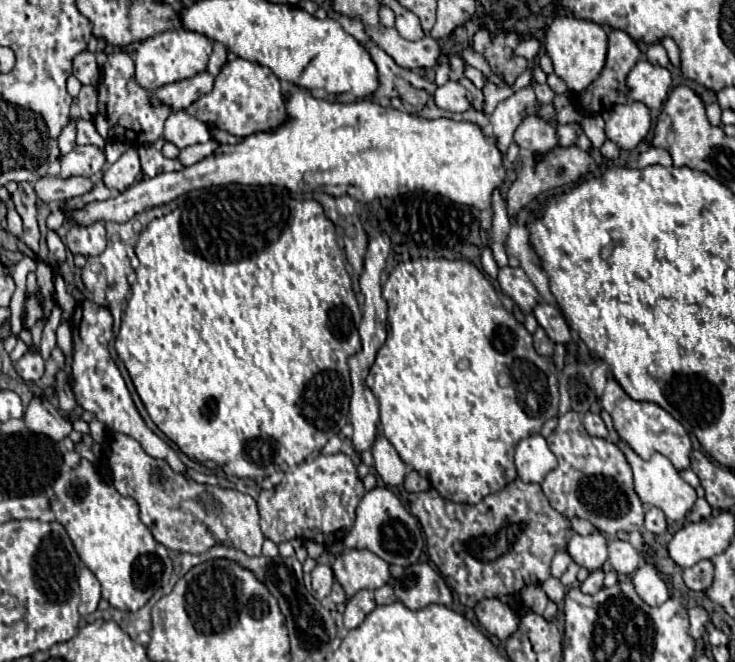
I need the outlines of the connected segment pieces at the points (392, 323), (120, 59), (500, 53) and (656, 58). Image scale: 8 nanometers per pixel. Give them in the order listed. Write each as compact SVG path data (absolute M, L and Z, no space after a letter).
M421 258L421 260L409 260L397 264L397 268L389 274L387 284L383 286L383 298L387 300L387 340L379 348L377 358L371 366L371 372L367 376L367 386L373 390L373 394L379 400L379 412L381 412L381 432L383 436L395 446L401 460L417 470L421 476L425 476L431 486L447 500L451 502L465 502L465 504L477 504L487 494L503 490L509 482L517 478L517 470L513 464L513 452L519 440L541 432L543 424L557 416L559 412L559 390L557 390L557 368L553 372L551 358L539 356L533 348L533 336L525 330L521 322L515 320L511 312L503 308L503 304L497 298L497 292L489 278L471 262L465 260L445 260L445 258Z
M119 50L115 54L109 54L107 62L102 66L102 78L97 86L97 92L98 111L93 122L97 126L97 132L107 142L113 142L115 138L129 146L131 142L135 146L143 146L143 144L153 144L157 138L163 136L163 122L173 110L165 104L159 104L159 106L151 104L149 90L141 88L135 82L135 64L127 52Z
M479 30L473 38L473 48L475 52L483 54L489 64L495 68L497 74L501 74L509 86L513 86L515 78L527 70L527 60L525 58L513 58L511 50L519 44L517 34L511 32L499 32L497 36L489 36L487 30Z
M653 44L653 46L649 46L649 50L647 50L647 60L649 60L651 64L655 64L655 66L663 66L663 68L669 66L667 52L665 52L665 48L663 48L661 44Z

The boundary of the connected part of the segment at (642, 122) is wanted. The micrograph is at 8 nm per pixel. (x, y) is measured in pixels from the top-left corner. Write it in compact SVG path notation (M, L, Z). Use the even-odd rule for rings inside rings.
M641 102L615 104L609 112L603 114L603 118L607 138L623 150L635 148L651 128L649 108Z

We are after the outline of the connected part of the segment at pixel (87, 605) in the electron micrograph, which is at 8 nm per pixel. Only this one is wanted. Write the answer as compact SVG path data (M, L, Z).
M83 568L81 576L79 576L79 586L81 586L81 606L79 606L79 612L81 612L81 616L87 616L87 614L97 610L97 604L101 600L101 584L91 574L91 570Z

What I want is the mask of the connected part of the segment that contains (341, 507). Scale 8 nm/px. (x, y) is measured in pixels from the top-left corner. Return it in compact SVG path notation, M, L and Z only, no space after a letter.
M343 452L327 454L327 456L321 454L313 462L305 462L301 466L297 466L295 470L287 472L279 486L275 486L272 490L262 489L257 494L261 531L275 544L300 537L315 540L319 544L341 542L347 536L347 530L351 530L351 526L355 522L355 508L359 504L359 498L363 498L363 494L365 494L363 482L357 474L357 468L351 464L351 458L347 454L343 454Z

